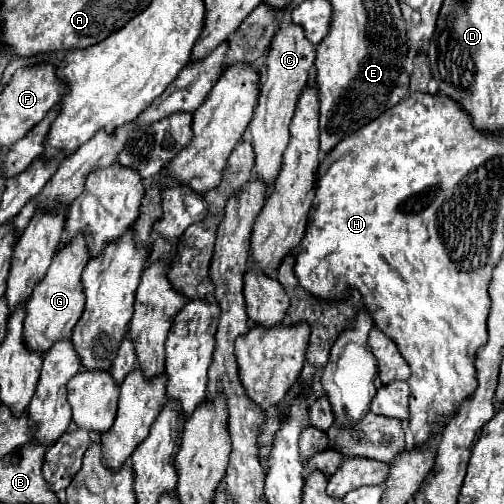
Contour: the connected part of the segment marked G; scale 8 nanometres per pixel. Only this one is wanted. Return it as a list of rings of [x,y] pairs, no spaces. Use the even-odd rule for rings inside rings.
[[[74,237],[66,249],[56,251],[46,277],[34,287],[34,293],[26,303],[24,341],[30,349],[46,353],[56,341],[70,337],[86,303],[86,295],[82,295],[82,269],[88,261],[90,257],[86,257],[86,241],[82,241],[82,237]]]

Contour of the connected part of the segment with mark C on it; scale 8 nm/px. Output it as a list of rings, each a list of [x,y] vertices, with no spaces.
[[[292,21],[286,23],[284,27],[280,27],[270,43],[268,59],[266,59],[266,77],[264,77],[262,89],[260,89],[260,101],[256,105],[252,121],[248,125],[248,129],[252,133],[254,153],[256,153],[254,173],[268,187],[274,185],[274,181],[280,173],[282,155],[286,151],[286,145],[290,143],[288,127],[294,117],[298,97],[300,97],[302,89],[306,87],[310,71],[314,67],[314,57],[316,57],[314,45],[310,45],[310,41],[306,41],[304,29],[300,25],[294,25]]]

